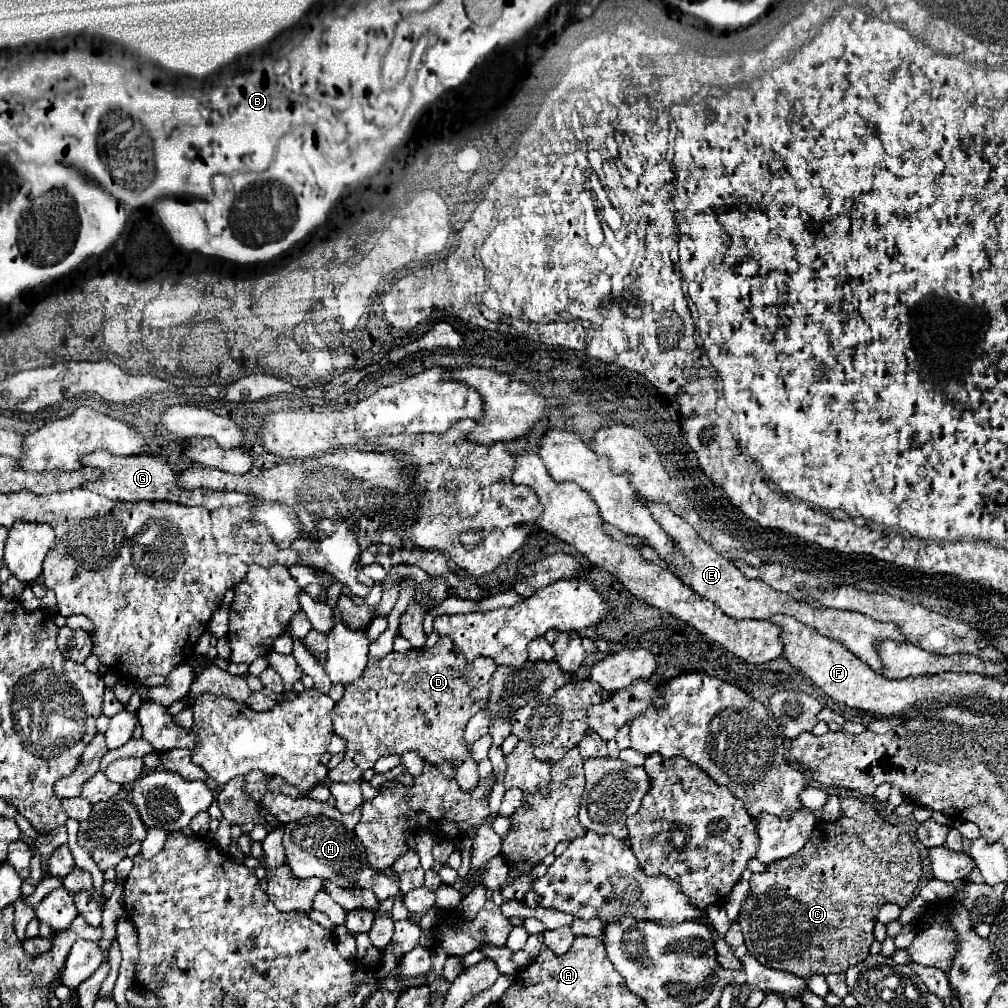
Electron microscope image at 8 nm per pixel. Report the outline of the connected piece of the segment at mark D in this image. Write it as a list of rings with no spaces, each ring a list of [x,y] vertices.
[[[439,639],[437,645],[429,651],[391,651],[383,661],[369,661],[361,679],[357,683],[345,685],[345,695],[333,707],[333,731],[335,735],[347,741],[345,759],[329,773],[329,781],[359,781],[363,771],[373,769],[375,761],[385,755],[401,755],[403,751],[417,751],[425,761],[437,765],[451,761],[458,768],[455,780],[464,791],[474,789],[478,782],[478,766],[463,739],[467,721],[487,705],[491,693],[491,679],[497,665],[489,657],[477,657],[473,663],[467,663],[465,657],[455,649],[451,639]]]

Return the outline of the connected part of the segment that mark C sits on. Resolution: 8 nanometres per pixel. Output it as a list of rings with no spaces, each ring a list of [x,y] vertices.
[[[841,795],[839,799],[841,813],[837,821],[819,821],[809,843],[805,843],[797,855],[769,863],[771,869],[753,873],[749,881],[751,891],[741,905],[737,923],[741,925],[749,953],[769,969],[807,979],[809,975],[843,973],[849,967],[855,967],[869,955],[879,907],[885,903],[905,907],[923,887],[923,845],[915,835],[915,803],[907,797],[903,801],[905,805],[887,809],[887,801],[875,799],[873,795],[867,797],[867,801],[847,795]]]

